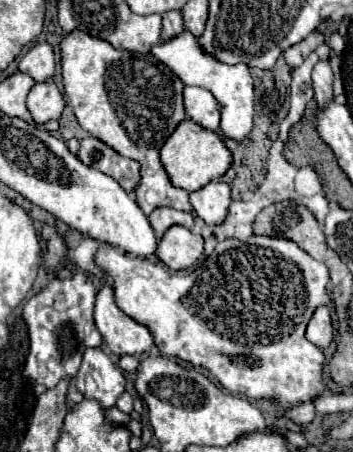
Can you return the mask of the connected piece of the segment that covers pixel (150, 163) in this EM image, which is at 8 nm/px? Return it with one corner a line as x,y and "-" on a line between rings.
81,30
65,34
59,48
65,96
81,128
111,146
115,152
141,164
135,202
145,216
159,206
191,212
187,198
189,192
171,184
159,160
159,148
185,118
183,82
151,54
115,50
109,42

